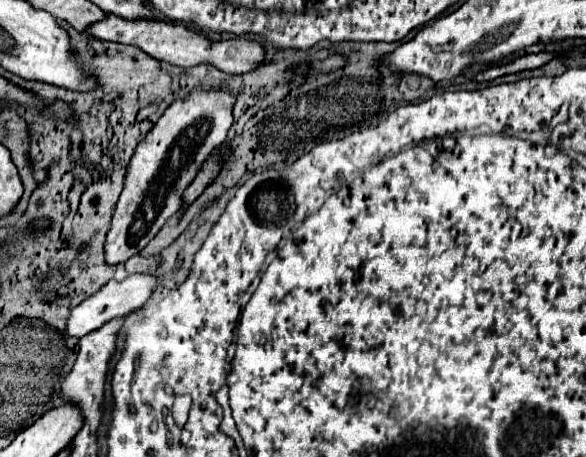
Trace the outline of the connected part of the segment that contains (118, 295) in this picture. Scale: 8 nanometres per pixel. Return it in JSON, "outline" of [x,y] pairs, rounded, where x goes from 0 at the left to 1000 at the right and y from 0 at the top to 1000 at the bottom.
{"outline":[[[222,600],[215,613],[201,617],[201,613],[188,613],[174,635],[167,635],[167,643],[147,652],[140,665],[133,665],[119,696],[116,696],[116,731],[119,735],[130,735],[130,740],[140,740],[143,731],[164,722],[167,713],[174,713],[177,705],[198,696],[198,691],[212,691],[212,687],[222,687],[235,674],[242,674],[256,648],[263,643],[266,626],[270,626],[270,604],[266,600]]]}

